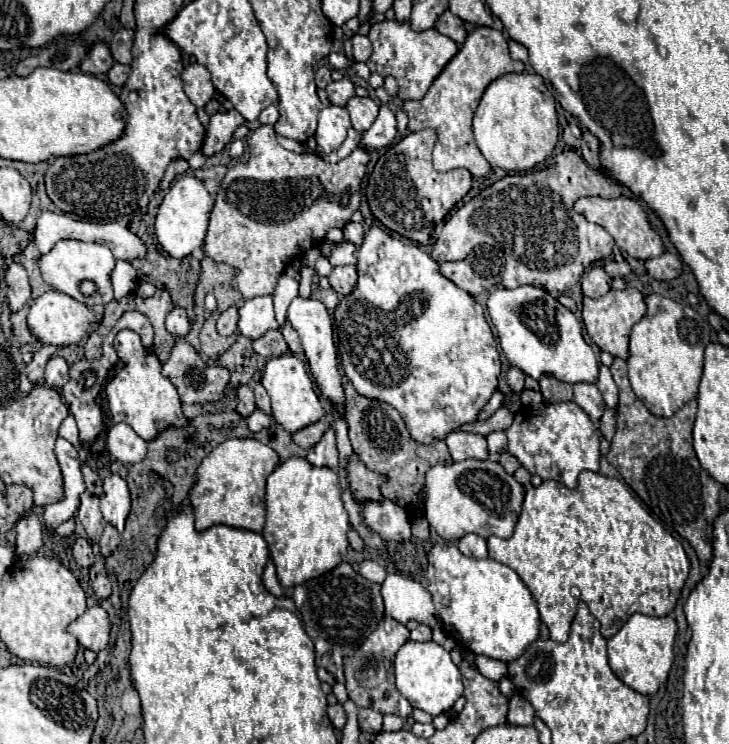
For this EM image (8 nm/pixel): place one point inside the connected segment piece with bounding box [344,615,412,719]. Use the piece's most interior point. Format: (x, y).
(369, 674)

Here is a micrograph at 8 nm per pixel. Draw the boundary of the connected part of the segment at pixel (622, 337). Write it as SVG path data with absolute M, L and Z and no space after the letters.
M610 289L606 295L592 299L592 297L584 297L584 307L582 307L582 321L584 327L590 335L590 339L602 349L608 351L614 357L628 357L628 335L630 329L634 327L634 323L638 323L646 313L646 305L644 305L644 295L638 289L624 289L624 291L614 291Z

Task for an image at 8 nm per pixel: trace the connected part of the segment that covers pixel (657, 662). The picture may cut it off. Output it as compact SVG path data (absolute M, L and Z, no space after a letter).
M634 613L622 629L608 639L608 659L612 671L634 691L644 695L654 695L668 679L668 671L674 661L674 639L678 625L674 617L650 617L642 613Z

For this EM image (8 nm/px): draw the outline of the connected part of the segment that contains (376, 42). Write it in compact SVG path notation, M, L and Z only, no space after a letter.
M396 19L374 23L368 37L370 37L370 43L374 49L370 59L366 61L368 69L372 73L378 73L380 77L386 77L386 75L396 77L396 81L400 85L398 97L402 101L422 99L426 95L426 91L430 89L432 81L438 77L438 73L458 51L458 45L452 39L440 35L438 31L434 31L434 29L412 31L408 21L396 21Z

